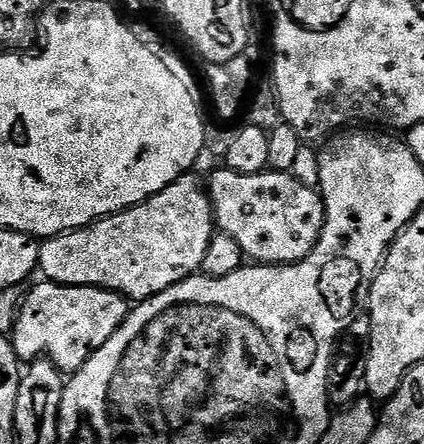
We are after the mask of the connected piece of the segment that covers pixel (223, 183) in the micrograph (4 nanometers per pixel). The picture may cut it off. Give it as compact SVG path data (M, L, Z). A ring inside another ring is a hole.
M228 167L220 168L207 180L213 220L220 232L239 243L250 262L293 265L317 246L327 220L327 206L314 186L299 183L292 172L236 173Z

